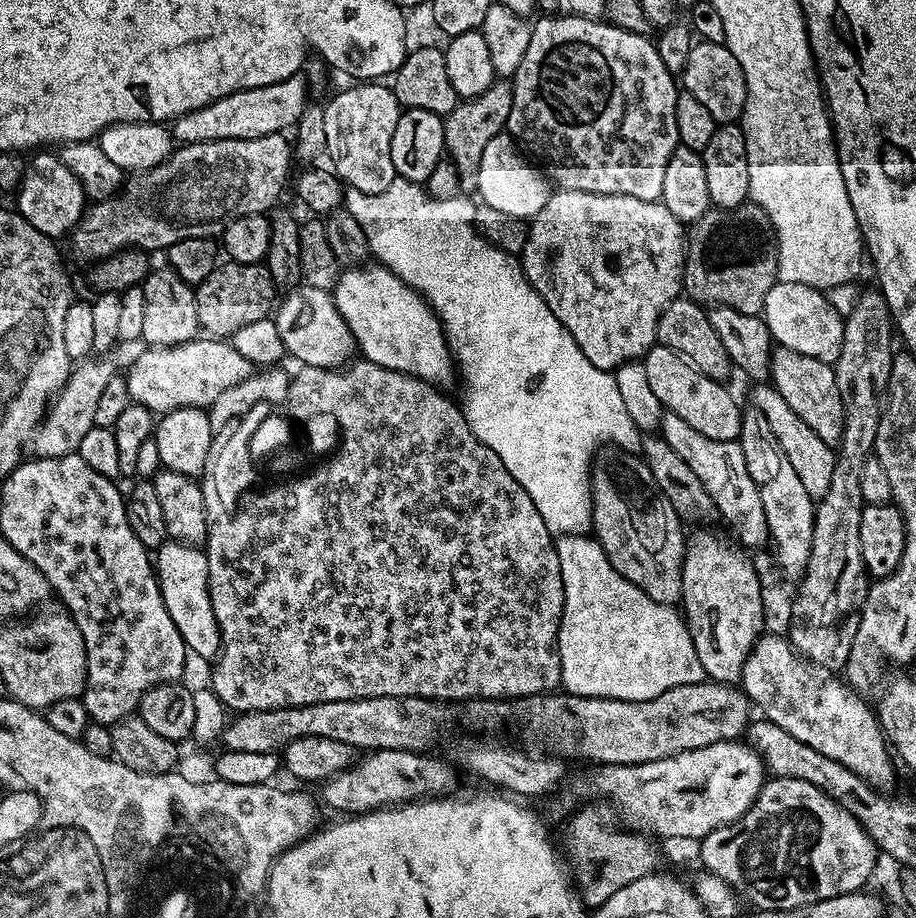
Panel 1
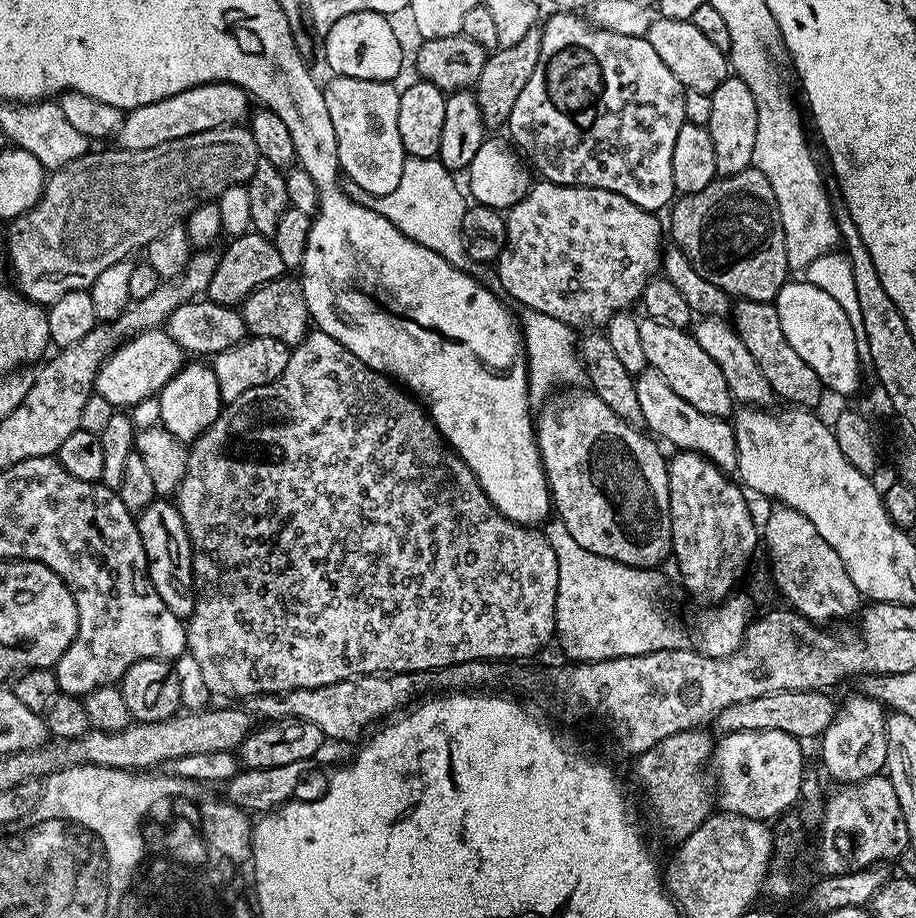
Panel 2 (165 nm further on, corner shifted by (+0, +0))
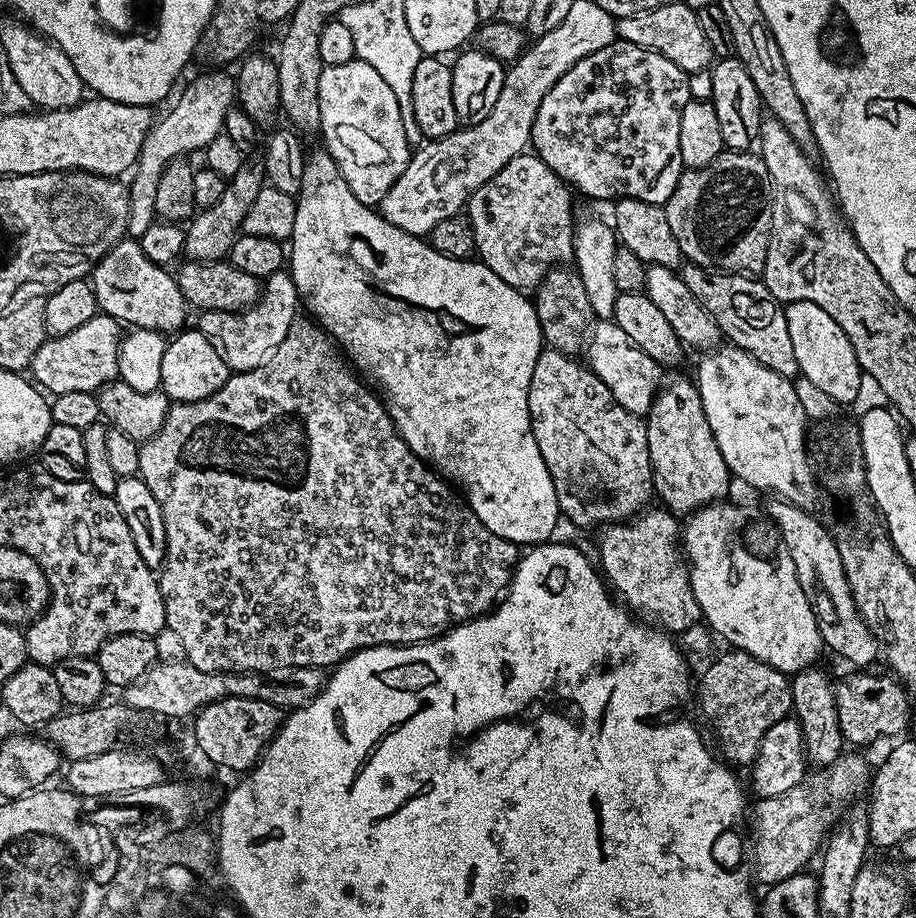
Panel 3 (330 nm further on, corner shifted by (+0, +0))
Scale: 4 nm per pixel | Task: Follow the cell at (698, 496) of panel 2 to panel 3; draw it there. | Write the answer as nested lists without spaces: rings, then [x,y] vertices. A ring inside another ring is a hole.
[[[676,376],[673,380],[665,379],[652,409],[646,417],[648,429],[646,442],[650,450],[650,466],[652,467],[652,487],[655,495],[660,496],[659,503],[673,514],[691,514],[699,508],[706,508],[713,502],[725,499],[728,492],[730,473],[722,458],[722,450],[718,450],[718,442],[714,442],[714,430],[710,430],[710,422],[706,422],[706,410],[702,410],[700,390],[691,379]]]

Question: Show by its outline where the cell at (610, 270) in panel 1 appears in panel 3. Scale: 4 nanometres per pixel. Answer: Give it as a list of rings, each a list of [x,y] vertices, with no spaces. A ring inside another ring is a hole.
[[[525,154],[515,156],[510,162],[506,162],[506,166],[502,166],[502,170],[498,170],[498,174],[494,174],[494,178],[490,178],[490,182],[486,182],[478,190],[474,190],[474,194],[468,199],[466,205],[466,215],[470,226],[474,230],[474,242],[476,243],[476,256],[480,263],[486,265],[490,270],[494,270],[494,274],[498,274],[498,278],[502,278],[502,282],[506,282],[510,286],[521,290],[535,289],[537,284],[542,282],[542,278],[548,273],[548,269],[553,266],[564,266],[573,259],[572,255],[572,238],[574,235],[574,219],[572,220],[572,196],[569,185],[560,179],[558,174],[554,174],[554,170],[550,170],[550,166],[546,166],[546,162],[542,162],[540,157],[535,154]]]

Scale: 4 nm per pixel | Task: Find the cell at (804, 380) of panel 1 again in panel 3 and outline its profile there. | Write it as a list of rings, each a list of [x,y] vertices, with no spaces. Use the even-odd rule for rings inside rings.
[[[685,263],[678,274],[698,303],[709,312],[729,345],[741,348],[750,354],[750,358],[758,358],[758,362],[762,362],[766,370],[774,370],[774,374],[789,378],[800,375],[798,358],[794,358],[794,346],[786,326],[785,305],[772,299],[763,279],[752,274],[718,272],[715,268],[703,268],[690,263]]]

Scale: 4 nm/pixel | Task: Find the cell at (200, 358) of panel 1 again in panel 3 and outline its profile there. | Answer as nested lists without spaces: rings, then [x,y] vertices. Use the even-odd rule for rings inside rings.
[[[98,314],[90,318],[90,322],[85,322],[83,326],[78,326],[71,334],[62,334],[45,339],[42,346],[38,346],[38,354],[34,354],[30,365],[30,376],[33,381],[45,393],[53,397],[62,394],[70,394],[70,390],[82,390],[83,392],[96,392],[104,387],[105,384],[111,384],[117,379],[120,370],[120,341],[122,339],[122,325],[119,320],[113,316]]]

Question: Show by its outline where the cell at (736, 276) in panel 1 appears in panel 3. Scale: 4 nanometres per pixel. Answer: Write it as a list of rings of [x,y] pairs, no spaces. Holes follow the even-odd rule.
[[[725,150],[710,162],[710,166],[681,172],[678,186],[674,186],[674,194],[670,194],[663,208],[670,230],[674,230],[674,238],[678,238],[680,255],[687,263],[715,268],[718,272],[763,273],[766,254],[770,250],[772,179],[770,170],[766,170],[766,162],[755,151]]]

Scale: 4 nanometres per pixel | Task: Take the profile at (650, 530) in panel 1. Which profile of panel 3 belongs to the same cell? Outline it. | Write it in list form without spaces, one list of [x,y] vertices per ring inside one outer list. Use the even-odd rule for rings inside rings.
[[[544,350],[541,351],[538,362],[534,362],[534,374],[530,378],[530,390],[528,391],[528,409],[530,410],[534,442],[538,442],[538,450],[546,462],[546,470],[550,470],[550,478],[554,482],[558,506],[565,521],[568,519],[570,523],[577,524],[580,528],[592,528],[595,524],[600,524],[599,526],[618,524],[625,520],[631,520],[633,516],[645,511],[650,504],[648,499],[653,499],[654,496],[650,450],[646,442],[648,425],[641,417],[621,406],[614,398],[614,394],[610,394],[610,390],[604,385],[602,378],[595,376],[591,368],[585,366],[581,361],[580,365],[578,361],[579,359],[570,357],[565,352]]]

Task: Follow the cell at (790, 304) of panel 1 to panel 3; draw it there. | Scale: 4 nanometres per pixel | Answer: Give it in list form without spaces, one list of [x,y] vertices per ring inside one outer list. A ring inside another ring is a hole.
[[[794,302],[785,307],[784,313],[786,326],[790,330],[790,342],[794,346],[794,358],[798,358],[800,375],[810,378],[814,386],[819,386],[823,392],[830,394],[830,398],[834,398],[841,406],[851,406],[858,392],[861,371],[854,346],[850,346],[850,338],[846,338],[842,326],[838,326],[838,322],[834,322],[834,318],[830,318],[830,314],[822,310],[822,306],[814,306],[814,302]]]

